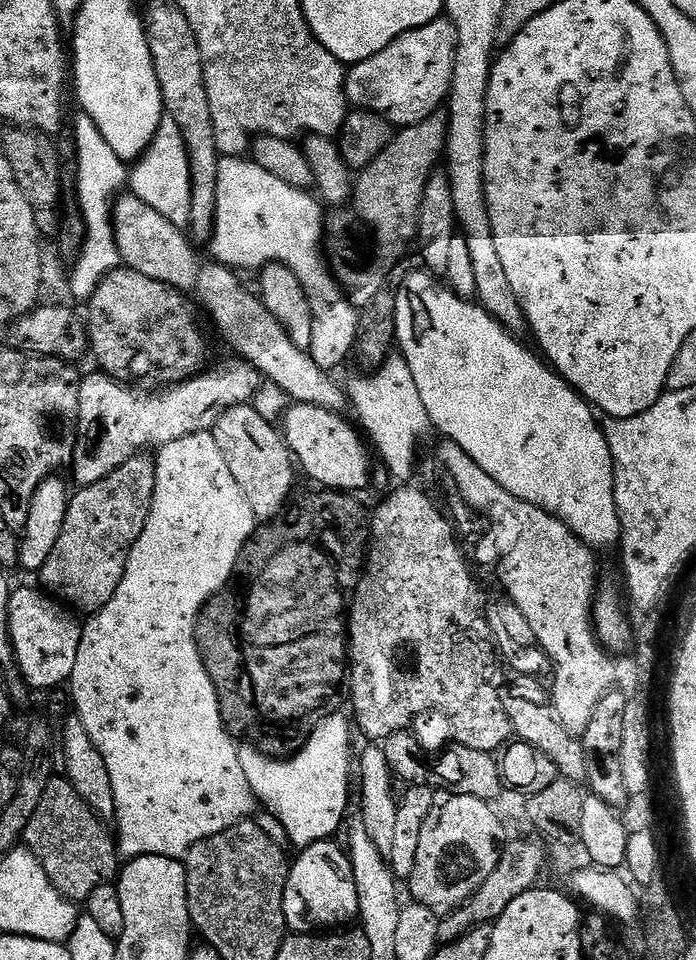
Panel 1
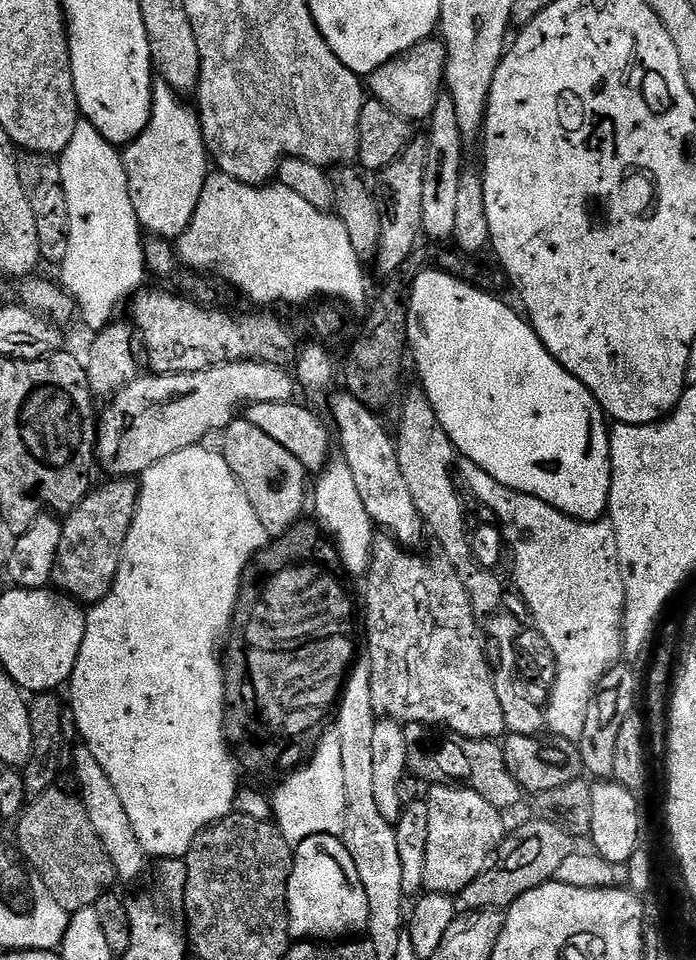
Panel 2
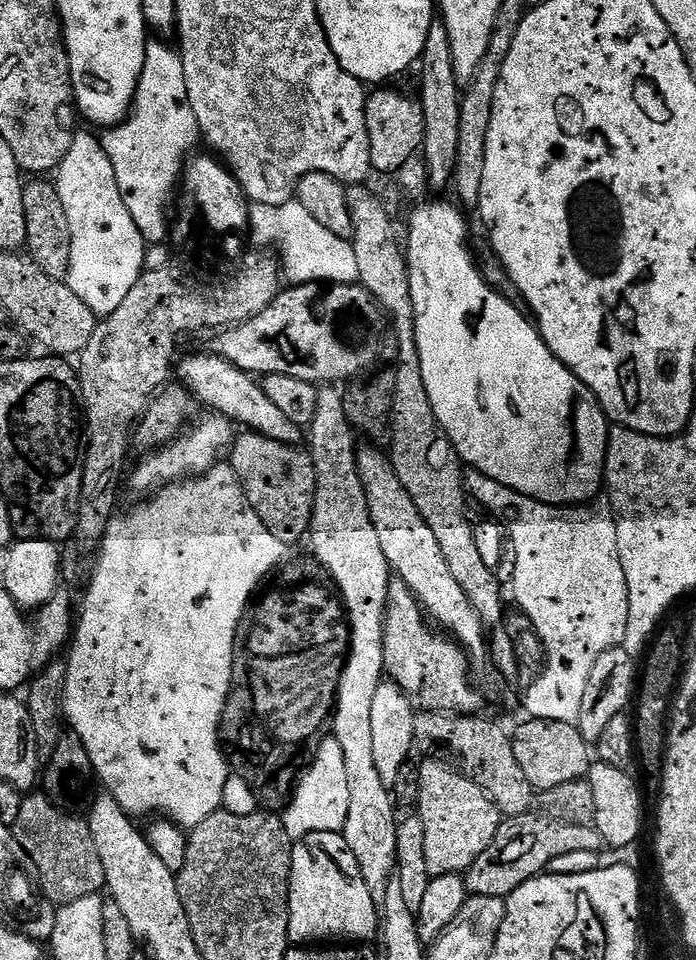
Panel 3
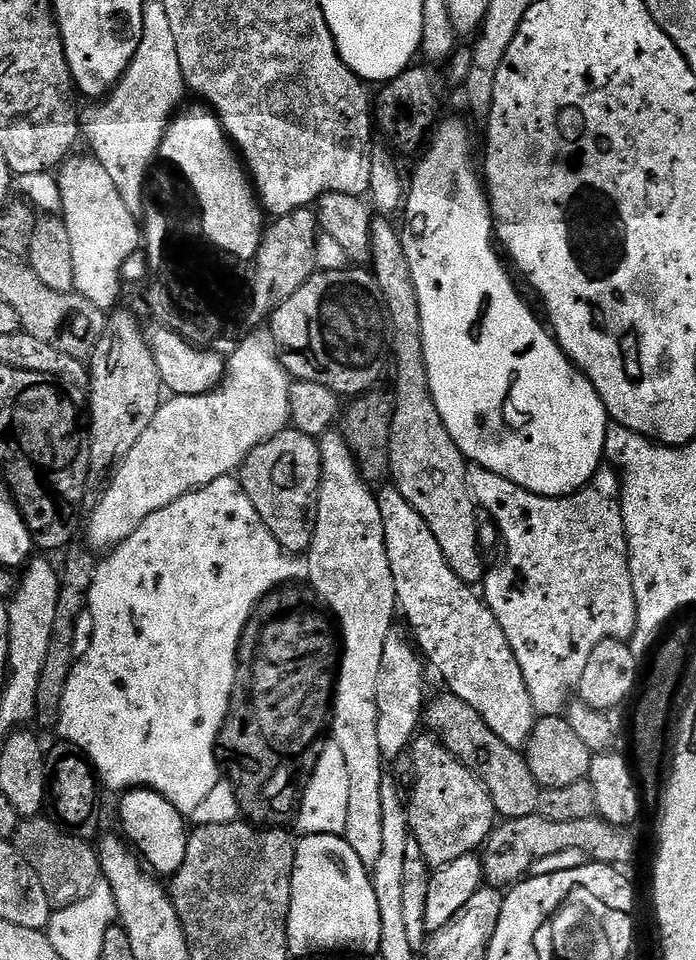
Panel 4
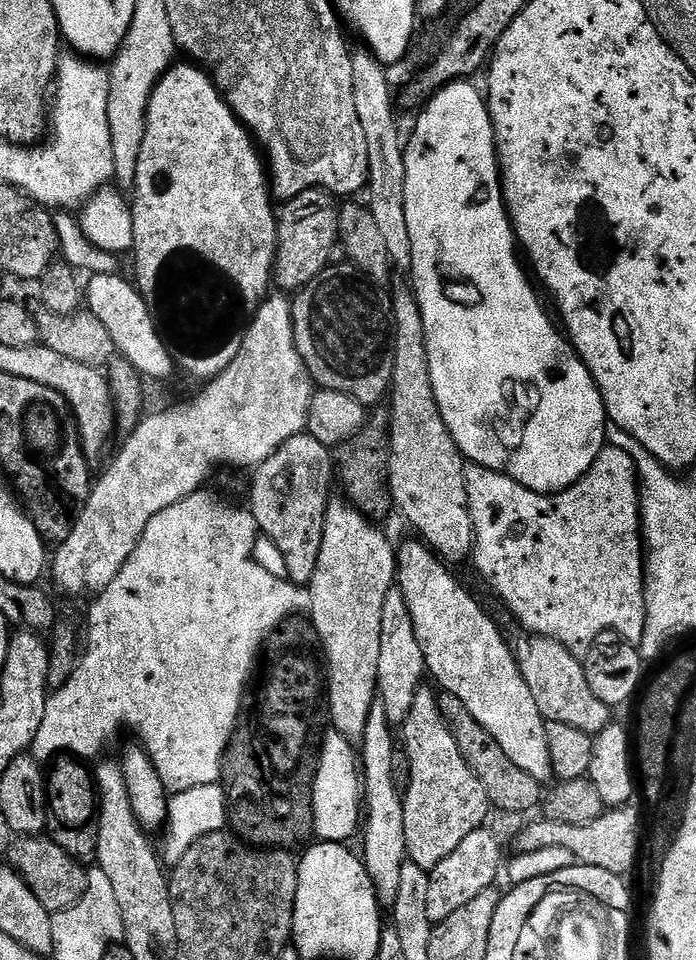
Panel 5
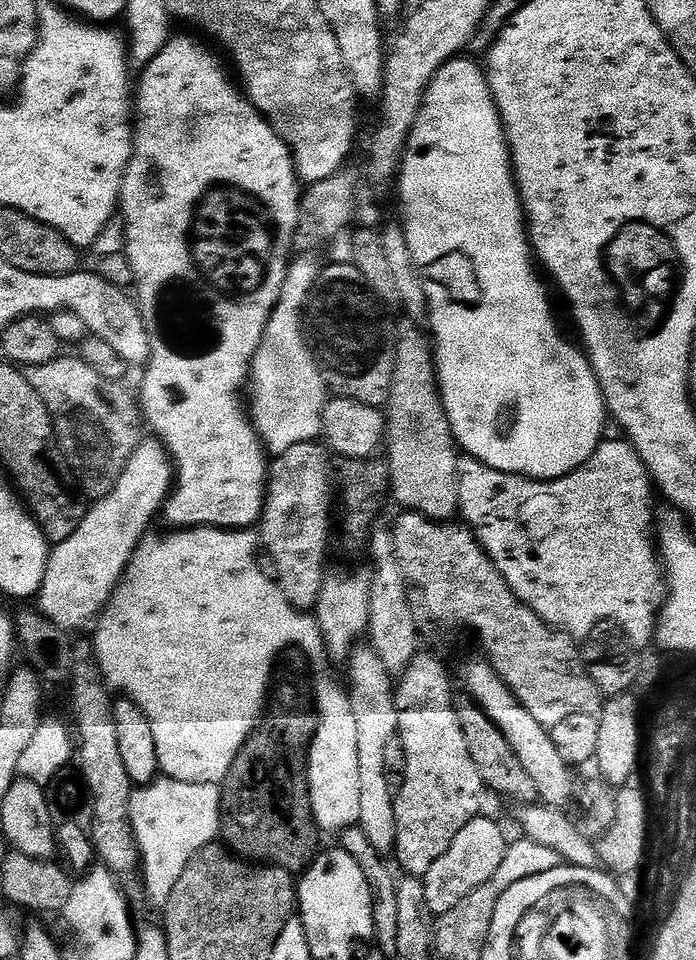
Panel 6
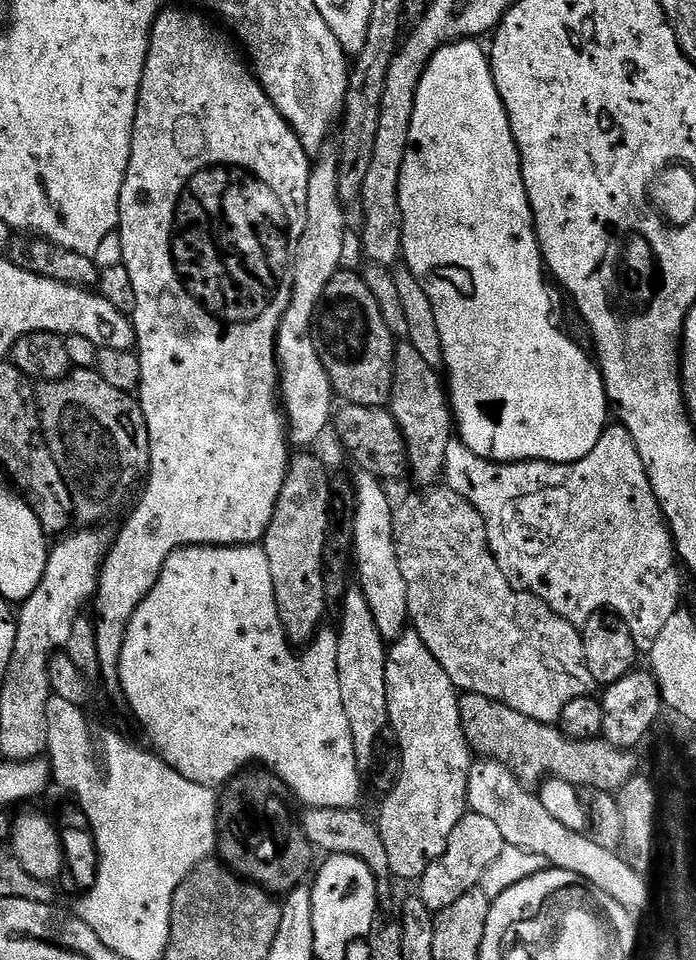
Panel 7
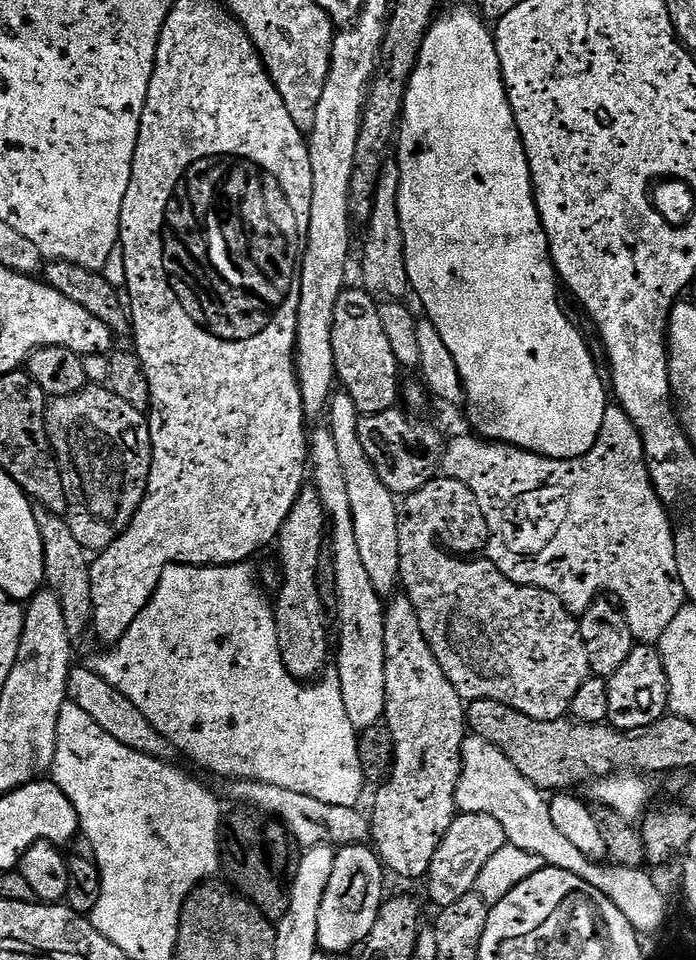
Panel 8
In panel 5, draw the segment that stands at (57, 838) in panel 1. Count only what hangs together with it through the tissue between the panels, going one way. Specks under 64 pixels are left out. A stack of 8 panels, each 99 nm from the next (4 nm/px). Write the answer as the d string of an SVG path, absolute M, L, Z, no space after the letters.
M47 835L16 836L6 857L7 863L16 869L21 878L34 890L34 898L46 906L50 913L58 913L74 906L86 890L88 872L81 861L58 845Z

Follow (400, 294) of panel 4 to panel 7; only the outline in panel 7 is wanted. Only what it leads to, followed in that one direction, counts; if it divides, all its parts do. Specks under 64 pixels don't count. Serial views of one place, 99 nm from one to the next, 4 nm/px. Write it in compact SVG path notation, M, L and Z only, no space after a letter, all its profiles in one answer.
M407 342L396 345L390 411L408 447L407 471L410 476L412 472L413 482L420 484L421 489L433 487L443 477L446 446L454 439L454 413L441 373L427 365L418 350Z

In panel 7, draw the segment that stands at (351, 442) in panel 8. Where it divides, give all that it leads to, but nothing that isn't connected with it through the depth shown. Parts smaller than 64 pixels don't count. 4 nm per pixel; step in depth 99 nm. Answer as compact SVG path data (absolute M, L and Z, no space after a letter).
M357 471L355 475L356 513L350 521L353 534L354 572L357 577L360 575L358 587L366 598L366 606L370 606L370 614L374 614L378 634L382 634L385 642L391 642L400 637L410 624L406 578L402 578L402 570L398 566L398 554L394 546L392 525L394 504L388 501L388 496L384 493L385 485L377 476L361 471Z

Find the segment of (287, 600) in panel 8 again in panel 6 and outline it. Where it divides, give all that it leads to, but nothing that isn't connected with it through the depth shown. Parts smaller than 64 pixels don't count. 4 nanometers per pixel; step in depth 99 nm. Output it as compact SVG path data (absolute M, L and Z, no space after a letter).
M323 443L299 444L271 461L268 493L264 496L264 513L260 516L258 535L263 551L268 551L276 567L274 576L285 598L301 610L315 609L322 594L332 502L332 465L329 449Z

